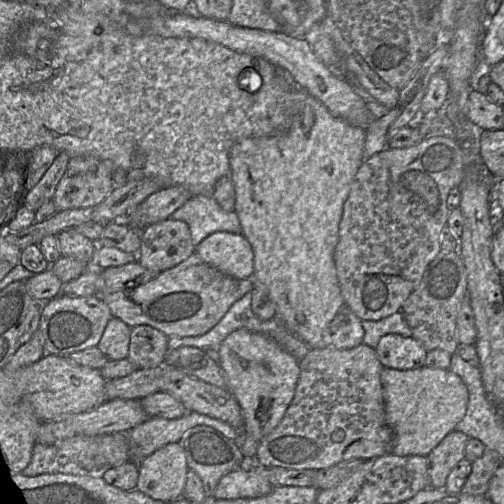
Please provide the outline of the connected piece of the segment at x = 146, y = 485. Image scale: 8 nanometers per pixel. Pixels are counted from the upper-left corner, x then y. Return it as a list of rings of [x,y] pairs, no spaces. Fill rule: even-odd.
[[[168,443],[138,463],[135,489],[164,502],[179,499],[183,495],[187,471],[181,445]]]

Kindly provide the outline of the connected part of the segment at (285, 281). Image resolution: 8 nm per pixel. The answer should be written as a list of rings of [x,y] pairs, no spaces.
[[[308,95],[290,129],[267,137],[244,138],[229,153],[230,176],[235,186],[235,212],[242,234],[254,253],[254,281],[263,283],[274,304],[275,316],[310,348],[353,348],[362,343],[364,330],[341,294],[334,262],[343,205],[352,181],[363,163],[366,129],[331,114],[315,97]]]

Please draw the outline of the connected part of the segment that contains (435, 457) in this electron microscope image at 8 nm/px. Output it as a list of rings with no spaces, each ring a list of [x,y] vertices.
[[[454,430],[427,455],[430,488],[443,489],[449,473],[465,458],[469,438],[463,432]]]

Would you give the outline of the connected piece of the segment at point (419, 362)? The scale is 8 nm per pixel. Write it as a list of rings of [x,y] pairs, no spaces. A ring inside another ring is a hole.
[[[391,333],[383,335],[375,352],[383,367],[409,370],[425,366],[426,349],[412,336]]]

